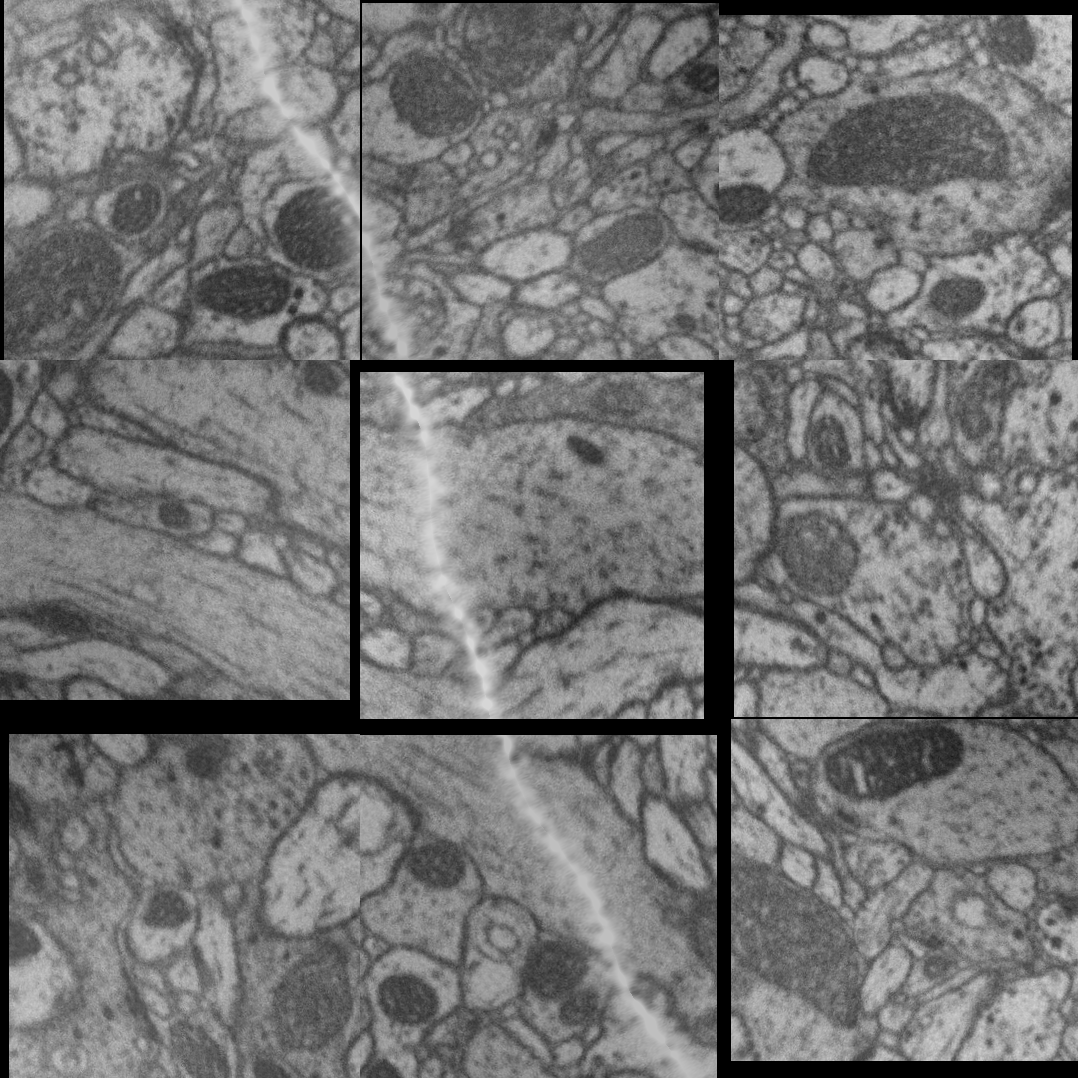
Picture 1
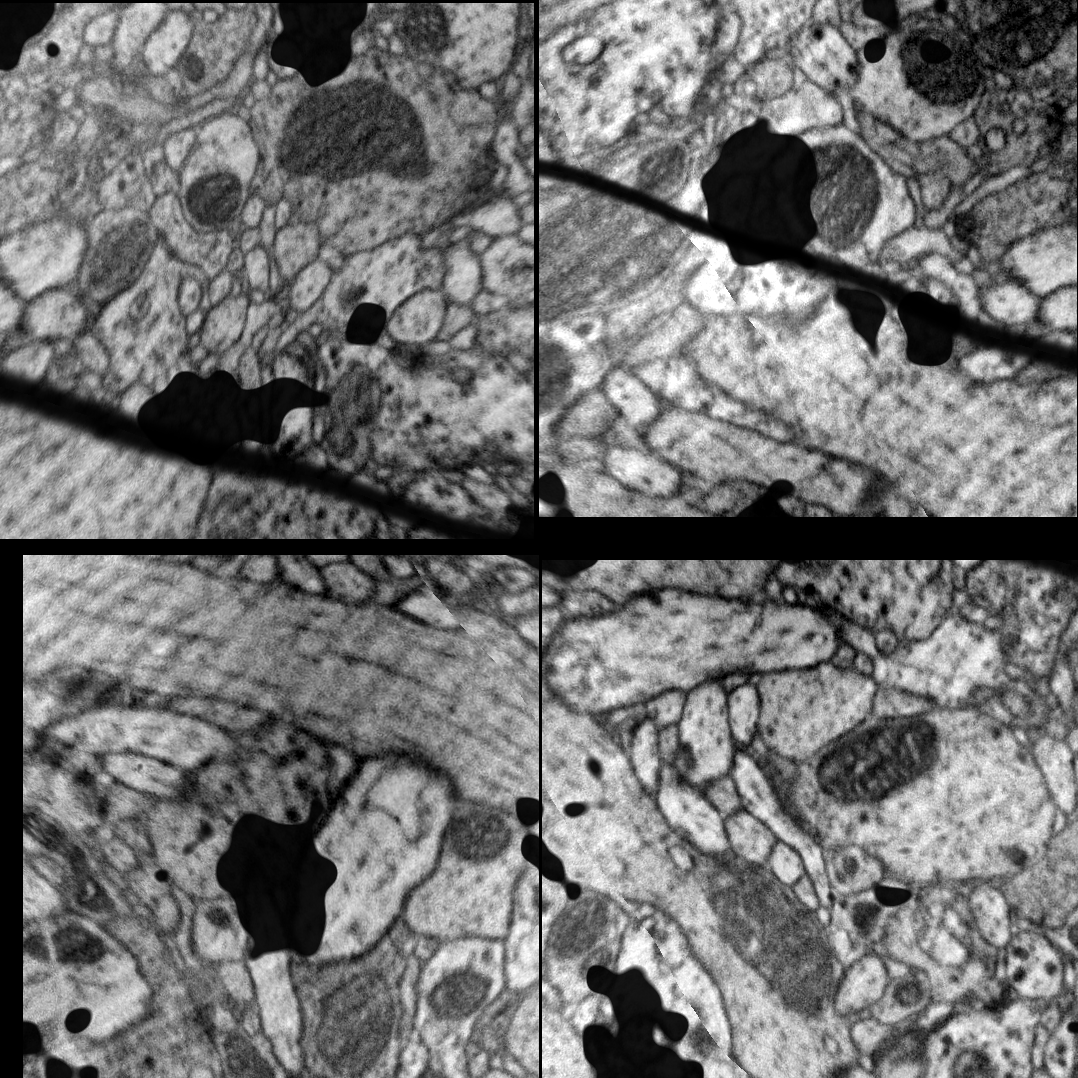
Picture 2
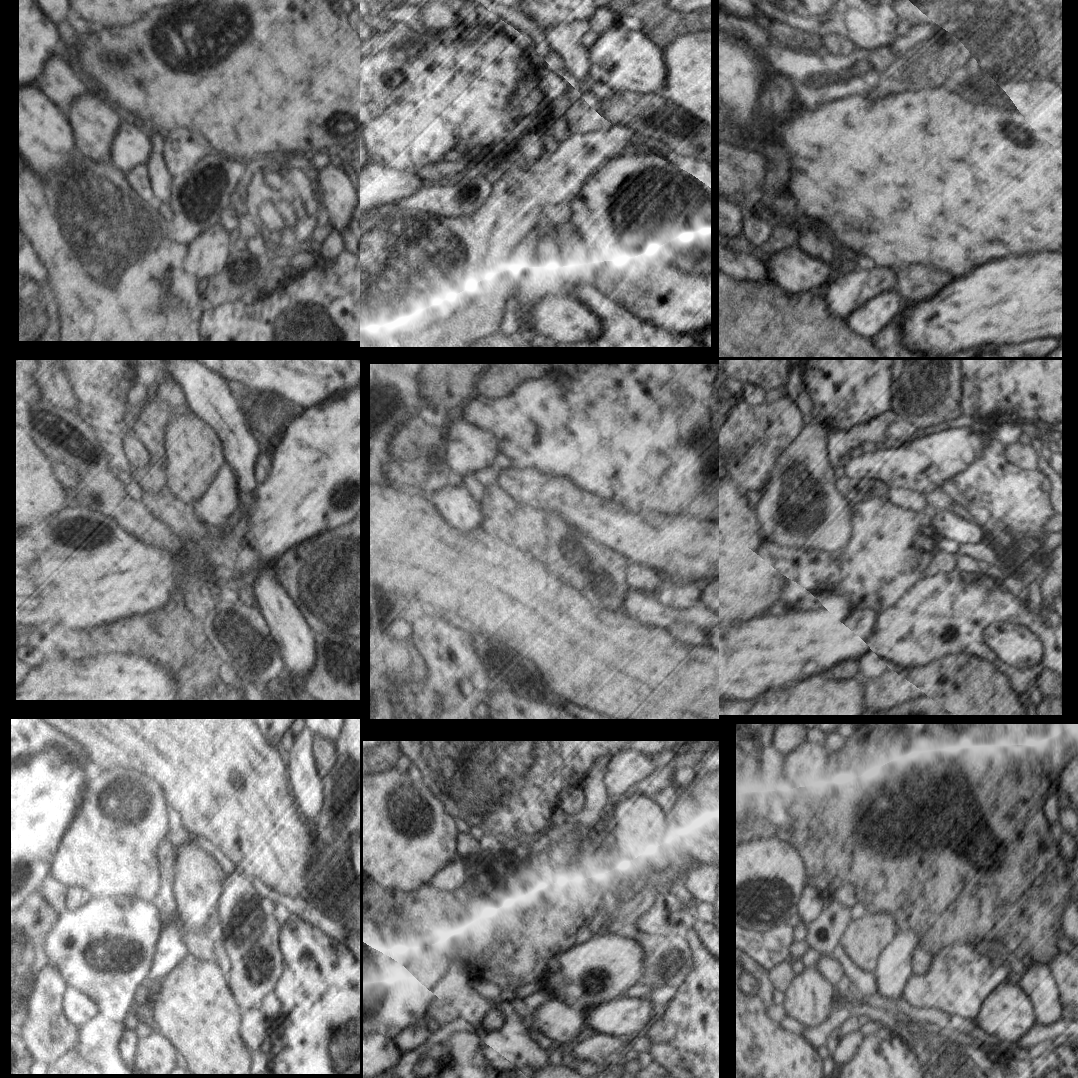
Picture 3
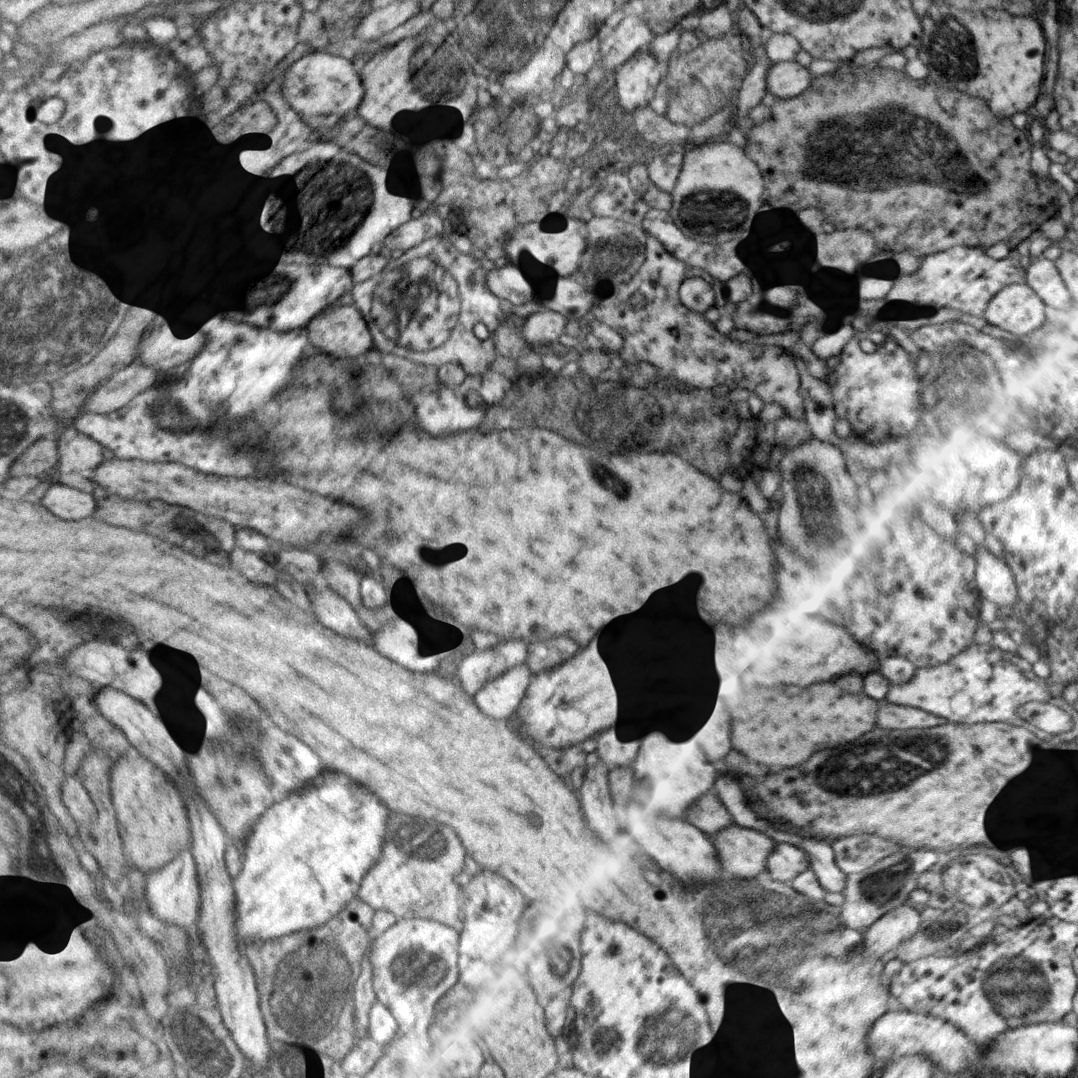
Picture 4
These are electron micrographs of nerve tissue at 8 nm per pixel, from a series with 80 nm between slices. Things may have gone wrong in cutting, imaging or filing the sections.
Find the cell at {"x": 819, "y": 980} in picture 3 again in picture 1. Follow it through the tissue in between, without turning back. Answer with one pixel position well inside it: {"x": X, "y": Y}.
{"x": 771, "y": 316}

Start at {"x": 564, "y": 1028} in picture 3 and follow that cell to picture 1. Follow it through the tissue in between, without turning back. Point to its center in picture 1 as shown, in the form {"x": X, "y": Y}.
{"x": 482, "y": 288}

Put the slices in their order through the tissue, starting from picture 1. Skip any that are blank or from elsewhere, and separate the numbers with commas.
1, 2, 4, 3

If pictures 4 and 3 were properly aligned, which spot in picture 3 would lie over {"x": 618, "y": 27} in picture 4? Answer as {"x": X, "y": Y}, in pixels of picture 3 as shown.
{"x": 608, "y": 767}

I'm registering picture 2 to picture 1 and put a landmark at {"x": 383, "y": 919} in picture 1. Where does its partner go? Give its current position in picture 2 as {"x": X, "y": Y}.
{"x": 436, "y": 912}

